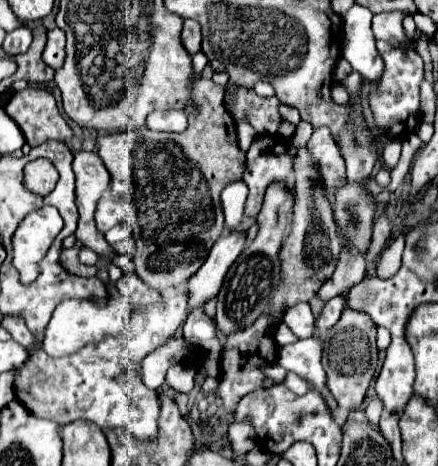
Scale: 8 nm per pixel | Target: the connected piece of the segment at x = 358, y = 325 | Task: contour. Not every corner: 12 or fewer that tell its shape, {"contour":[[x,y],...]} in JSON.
{"contour":[[354,309],[324,339],[326,387],[360,407],[378,363],[376,323]]}

